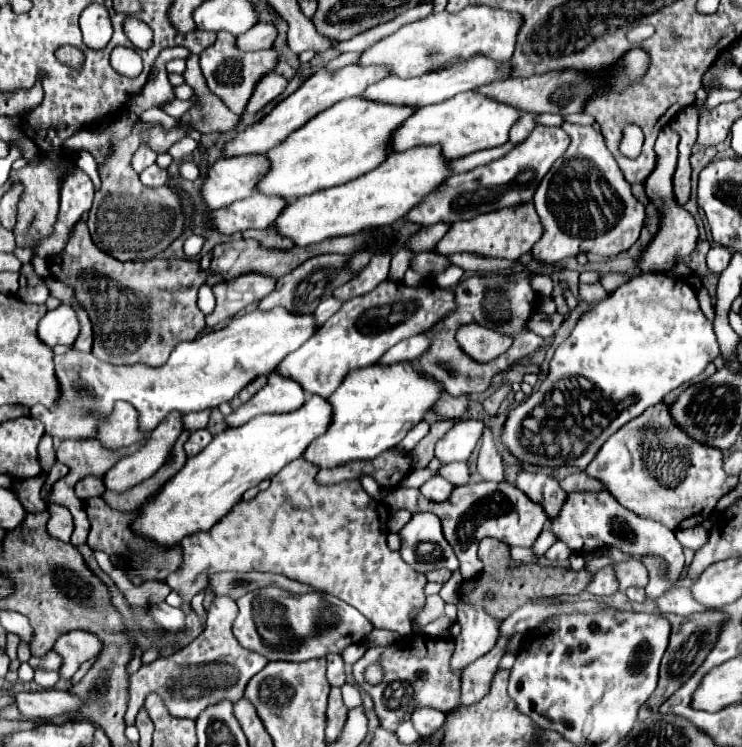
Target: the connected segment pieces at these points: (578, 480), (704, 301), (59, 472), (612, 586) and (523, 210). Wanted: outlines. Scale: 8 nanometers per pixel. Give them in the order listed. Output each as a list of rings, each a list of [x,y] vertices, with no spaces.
[[[573,473],[569,477],[565,477],[561,483],[559,483],[565,491],[597,491],[597,489],[607,489],[599,479],[593,479],[589,477],[587,473]]]
[[[701,289],[699,291],[699,305],[701,305],[701,311],[709,317],[709,319],[713,319],[713,315],[715,315],[715,309],[713,309],[713,303],[711,303],[711,297],[709,297],[709,293],[705,291],[705,289]]]
[[[53,465],[51,467],[51,471],[47,473],[47,481],[45,481],[45,485],[43,485],[43,489],[41,489],[41,499],[45,501],[45,495],[47,495],[47,491],[51,491],[51,485],[55,483],[55,481],[59,481],[61,477],[65,477],[67,475],[67,467],[65,465]]]
[[[603,567],[599,571],[595,571],[585,587],[587,593],[595,595],[595,597],[607,597],[607,595],[613,595],[617,591],[617,581],[615,581],[615,575],[611,573],[611,569]]]
[[[531,203],[521,205],[517,209],[501,209],[495,213],[477,215],[469,221],[457,221],[449,227],[447,235],[435,245],[435,253],[449,257],[455,253],[473,253],[479,257],[501,257],[501,259],[519,259],[523,253],[531,251],[533,243],[541,237],[539,217]]]

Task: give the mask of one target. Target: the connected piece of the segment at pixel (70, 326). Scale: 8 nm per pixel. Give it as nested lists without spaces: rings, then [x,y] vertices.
[[[59,305],[53,311],[47,311],[37,325],[39,339],[49,345],[73,345],[79,333],[79,321],[71,305]]]

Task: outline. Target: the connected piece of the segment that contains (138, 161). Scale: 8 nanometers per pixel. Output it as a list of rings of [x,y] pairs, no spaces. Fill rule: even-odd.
[[[141,141],[141,147],[133,155],[133,167],[137,169],[137,173],[141,173],[145,167],[155,163],[155,157],[157,153],[147,145],[147,141]]]

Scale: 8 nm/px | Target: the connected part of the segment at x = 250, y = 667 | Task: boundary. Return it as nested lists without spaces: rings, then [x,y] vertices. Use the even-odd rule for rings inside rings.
[[[217,595],[207,611],[205,631],[195,641],[171,653],[169,657],[165,655],[149,665],[143,665],[137,673],[133,673],[129,677],[129,705],[125,713],[125,723],[127,725],[135,723],[135,715],[145,705],[145,697],[149,693],[157,693],[173,717],[193,721],[199,717],[199,713],[203,713],[211,705],[217,705],[221,701],[237,703],[243,697],[249,679],[267,665],[267,657],[237,645],[231,633],[231,623],[235,617],[237,617],[235,599],[227,595]]]

